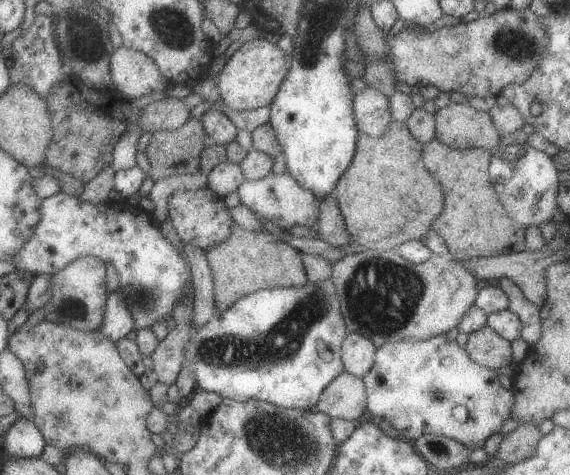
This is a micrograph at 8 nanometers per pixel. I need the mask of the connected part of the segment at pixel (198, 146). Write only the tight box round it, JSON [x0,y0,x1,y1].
[146,117,213,180]

